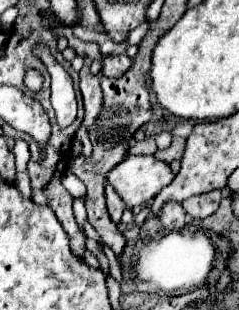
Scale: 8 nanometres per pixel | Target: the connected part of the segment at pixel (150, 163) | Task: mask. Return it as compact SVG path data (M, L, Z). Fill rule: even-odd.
M129 155L105 175L105 183L113 185L127 209L149 203L171 181L169 165L153 155Z

